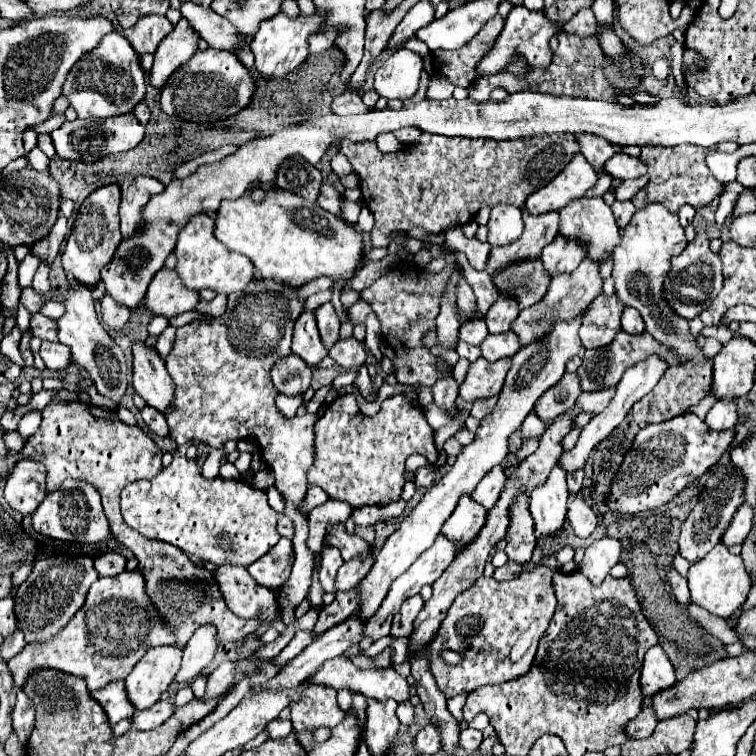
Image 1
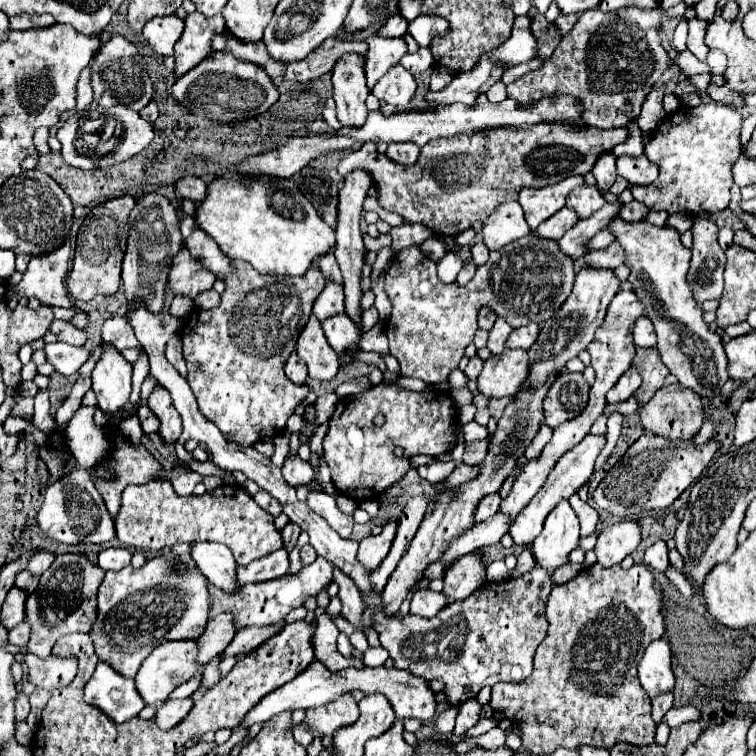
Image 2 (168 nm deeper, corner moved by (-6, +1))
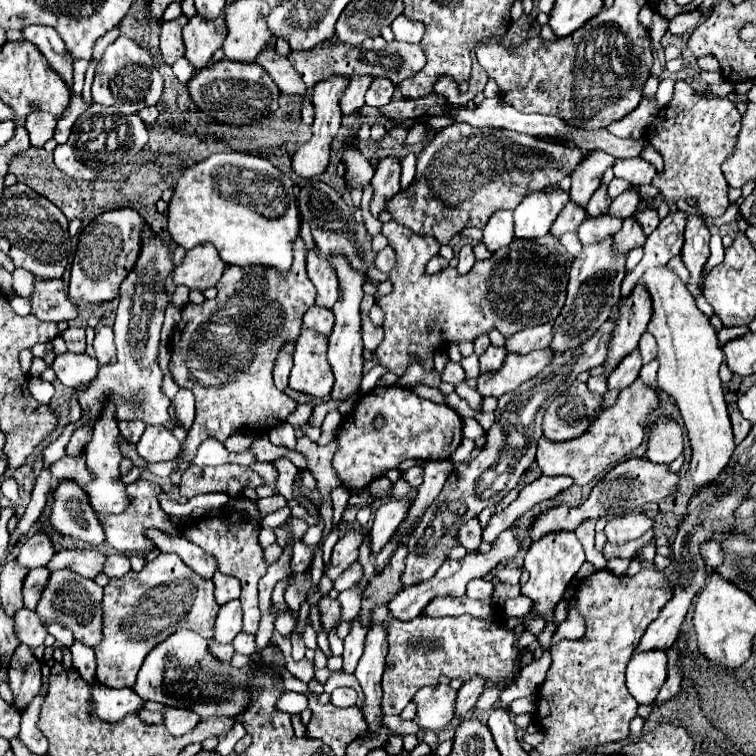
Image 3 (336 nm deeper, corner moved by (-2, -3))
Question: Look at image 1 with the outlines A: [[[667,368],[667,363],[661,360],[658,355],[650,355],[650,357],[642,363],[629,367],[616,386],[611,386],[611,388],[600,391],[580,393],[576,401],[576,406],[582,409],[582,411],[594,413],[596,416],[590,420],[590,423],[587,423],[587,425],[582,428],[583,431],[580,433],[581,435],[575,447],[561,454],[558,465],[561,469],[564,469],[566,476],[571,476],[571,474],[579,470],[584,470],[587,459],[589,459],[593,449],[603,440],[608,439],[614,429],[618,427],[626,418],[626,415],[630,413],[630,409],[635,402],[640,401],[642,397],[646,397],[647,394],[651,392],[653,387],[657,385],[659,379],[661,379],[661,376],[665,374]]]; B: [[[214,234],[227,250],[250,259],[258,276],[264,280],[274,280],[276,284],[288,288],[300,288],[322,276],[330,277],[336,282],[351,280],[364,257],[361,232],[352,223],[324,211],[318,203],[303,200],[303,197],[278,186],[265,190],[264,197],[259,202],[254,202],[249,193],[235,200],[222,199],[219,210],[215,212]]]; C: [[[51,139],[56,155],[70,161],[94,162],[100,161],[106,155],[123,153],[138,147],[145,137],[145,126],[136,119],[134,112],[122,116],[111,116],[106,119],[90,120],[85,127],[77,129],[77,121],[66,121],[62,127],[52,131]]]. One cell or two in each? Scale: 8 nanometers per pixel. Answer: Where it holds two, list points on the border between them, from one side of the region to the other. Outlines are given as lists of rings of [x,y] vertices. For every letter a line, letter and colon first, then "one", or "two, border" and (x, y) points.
A: two, border (616, 386), (612, 398), (596, 415)
B: one
C: one

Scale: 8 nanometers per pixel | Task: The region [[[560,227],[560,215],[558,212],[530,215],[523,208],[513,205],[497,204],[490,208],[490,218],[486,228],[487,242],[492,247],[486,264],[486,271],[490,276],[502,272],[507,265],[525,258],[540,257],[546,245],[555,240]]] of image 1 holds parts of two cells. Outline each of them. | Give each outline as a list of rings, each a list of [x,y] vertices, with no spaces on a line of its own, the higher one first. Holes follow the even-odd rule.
[[[497,204],[490,208],[490,218],[486,228],[490,247],[502,247],[521,237],[524,230],[523,208]]]
[[[523,209],[522,218],[524,230],[519,239],[502,247],[492,247],[486,264],[486,271],[490,276],[502,272],[502,269],[515,261],[540,257],[544,247],[555,240],[560,227],[558,212],[530,215]]]

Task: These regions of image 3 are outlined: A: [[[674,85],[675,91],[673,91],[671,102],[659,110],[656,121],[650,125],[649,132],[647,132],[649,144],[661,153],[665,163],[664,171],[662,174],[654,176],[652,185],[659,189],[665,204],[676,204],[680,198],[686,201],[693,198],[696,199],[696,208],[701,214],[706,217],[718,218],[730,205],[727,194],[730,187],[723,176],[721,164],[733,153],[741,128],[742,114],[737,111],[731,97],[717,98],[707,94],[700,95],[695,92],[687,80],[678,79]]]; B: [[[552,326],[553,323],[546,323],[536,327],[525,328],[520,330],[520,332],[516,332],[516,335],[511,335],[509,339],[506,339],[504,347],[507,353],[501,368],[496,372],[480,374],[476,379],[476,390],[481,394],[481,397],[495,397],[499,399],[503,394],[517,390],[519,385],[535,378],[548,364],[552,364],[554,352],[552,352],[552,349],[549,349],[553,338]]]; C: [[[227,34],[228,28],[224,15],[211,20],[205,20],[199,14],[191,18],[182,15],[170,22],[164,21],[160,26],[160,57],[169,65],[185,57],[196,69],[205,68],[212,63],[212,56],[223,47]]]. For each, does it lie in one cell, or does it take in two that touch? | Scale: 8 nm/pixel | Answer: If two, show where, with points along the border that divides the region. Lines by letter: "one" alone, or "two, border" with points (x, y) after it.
A: one
B: two, border (548, 347), (539, 348), (529, 353), (507, 352)
C: two, border (189, 18), (181, 31), (185, 49), (184, 56)

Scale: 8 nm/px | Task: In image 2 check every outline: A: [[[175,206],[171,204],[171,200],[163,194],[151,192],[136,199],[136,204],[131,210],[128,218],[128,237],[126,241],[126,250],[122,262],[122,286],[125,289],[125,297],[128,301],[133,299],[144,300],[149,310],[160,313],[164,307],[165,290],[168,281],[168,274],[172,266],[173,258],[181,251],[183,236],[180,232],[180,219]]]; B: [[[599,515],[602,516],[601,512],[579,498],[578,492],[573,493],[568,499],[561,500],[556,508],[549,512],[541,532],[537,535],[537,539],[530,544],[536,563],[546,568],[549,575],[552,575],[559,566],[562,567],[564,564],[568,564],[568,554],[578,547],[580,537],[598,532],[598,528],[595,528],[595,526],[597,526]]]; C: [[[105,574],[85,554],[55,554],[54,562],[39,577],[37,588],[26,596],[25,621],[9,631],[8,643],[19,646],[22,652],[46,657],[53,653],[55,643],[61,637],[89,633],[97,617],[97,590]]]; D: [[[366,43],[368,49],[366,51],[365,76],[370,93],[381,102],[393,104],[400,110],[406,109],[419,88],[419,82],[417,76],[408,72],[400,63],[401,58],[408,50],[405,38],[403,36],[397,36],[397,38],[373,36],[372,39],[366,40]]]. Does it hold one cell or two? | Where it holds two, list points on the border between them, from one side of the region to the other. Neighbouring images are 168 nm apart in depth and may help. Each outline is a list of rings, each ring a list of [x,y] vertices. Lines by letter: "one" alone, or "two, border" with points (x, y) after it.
A: one
B: two, border (568, 498), (568, 503), (579, 521), (580, 536)
C: two, border (25, 620), (30, 627), (27, 642), (28, 650)
D: two, border (399, 63), (395, 63), (371, 89)

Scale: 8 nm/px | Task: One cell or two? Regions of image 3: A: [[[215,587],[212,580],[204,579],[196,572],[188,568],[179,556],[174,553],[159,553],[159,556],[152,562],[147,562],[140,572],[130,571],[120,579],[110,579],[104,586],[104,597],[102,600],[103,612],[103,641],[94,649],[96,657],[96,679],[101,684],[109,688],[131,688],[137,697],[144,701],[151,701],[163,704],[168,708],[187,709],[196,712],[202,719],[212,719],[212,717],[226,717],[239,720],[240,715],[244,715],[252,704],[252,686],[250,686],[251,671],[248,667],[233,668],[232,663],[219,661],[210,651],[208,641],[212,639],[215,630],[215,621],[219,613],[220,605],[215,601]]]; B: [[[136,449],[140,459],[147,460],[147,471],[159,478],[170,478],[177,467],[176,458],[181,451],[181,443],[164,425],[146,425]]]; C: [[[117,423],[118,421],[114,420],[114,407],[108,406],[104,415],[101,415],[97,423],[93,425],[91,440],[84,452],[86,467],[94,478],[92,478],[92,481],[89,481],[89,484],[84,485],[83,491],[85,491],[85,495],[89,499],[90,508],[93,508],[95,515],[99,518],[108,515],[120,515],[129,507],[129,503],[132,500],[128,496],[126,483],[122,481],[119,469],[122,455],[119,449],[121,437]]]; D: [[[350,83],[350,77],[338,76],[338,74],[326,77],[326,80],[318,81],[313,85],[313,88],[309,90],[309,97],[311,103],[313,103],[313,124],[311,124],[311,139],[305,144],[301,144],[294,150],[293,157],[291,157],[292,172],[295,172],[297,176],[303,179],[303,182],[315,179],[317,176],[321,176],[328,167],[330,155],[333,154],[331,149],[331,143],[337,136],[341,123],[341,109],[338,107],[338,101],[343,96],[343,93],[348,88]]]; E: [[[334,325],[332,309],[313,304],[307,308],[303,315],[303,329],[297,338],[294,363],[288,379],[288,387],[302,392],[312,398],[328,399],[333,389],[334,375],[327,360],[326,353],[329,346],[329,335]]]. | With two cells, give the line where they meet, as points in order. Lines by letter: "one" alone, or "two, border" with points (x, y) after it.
A: two, border (208, 640), (191, 629), (176, 629), (144, 657), (137, 672), (133, 688)
B: two, border (175, 459), (168, 462), (148, 463)
C: one
D: one
E: two, border (303, 327), (309, 327), (328, 336)

